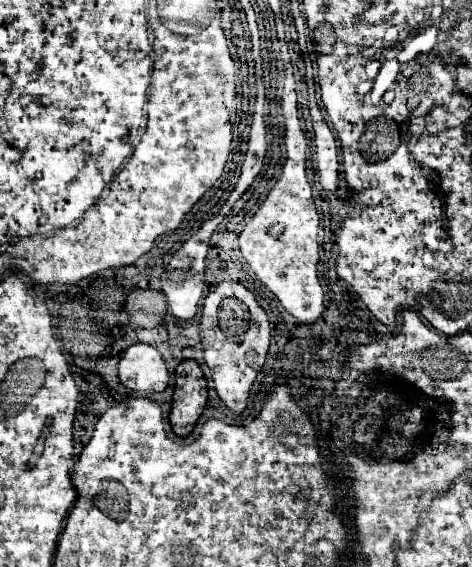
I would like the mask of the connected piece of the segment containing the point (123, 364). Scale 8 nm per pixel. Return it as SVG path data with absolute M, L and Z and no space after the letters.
M148 344L130 346L118 364L118 380L128 390L162 392L168 386L168 378L160 352Z

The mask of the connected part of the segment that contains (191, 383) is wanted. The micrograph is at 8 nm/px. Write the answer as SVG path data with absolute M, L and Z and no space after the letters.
M184 360L176 366L176 380L174 380L174 398L172 398L172 412L170 412L170 426L176 436L186 438L204 406L206 406L208 390L202 368L194 360Z

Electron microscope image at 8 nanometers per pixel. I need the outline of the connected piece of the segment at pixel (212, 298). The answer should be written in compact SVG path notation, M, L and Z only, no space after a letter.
M220 282L210 288L204 306L200 336L204 342L204 362L212 370L214 390L228 410L240 414L246 408L250 388L264 368L270 346L270 324L254 294L240 282Z

